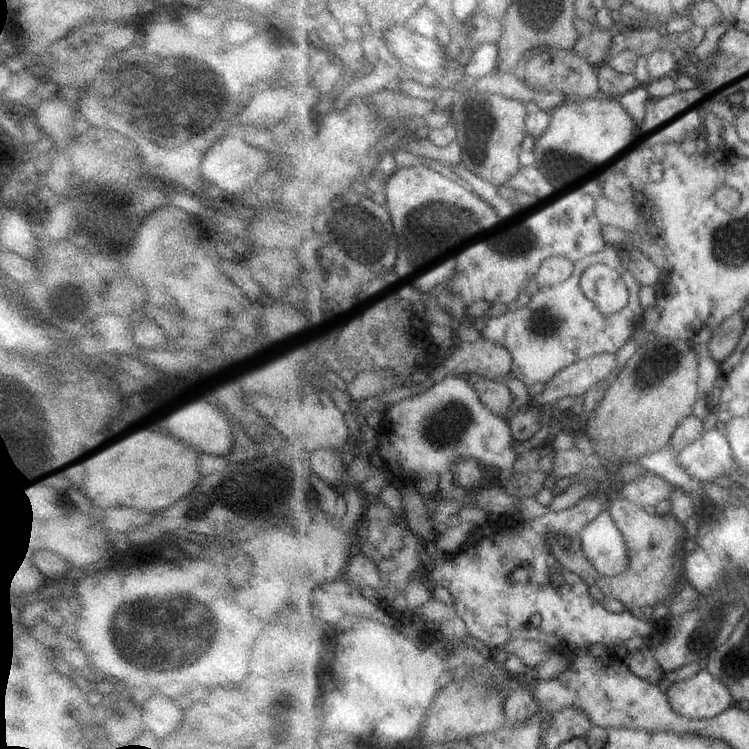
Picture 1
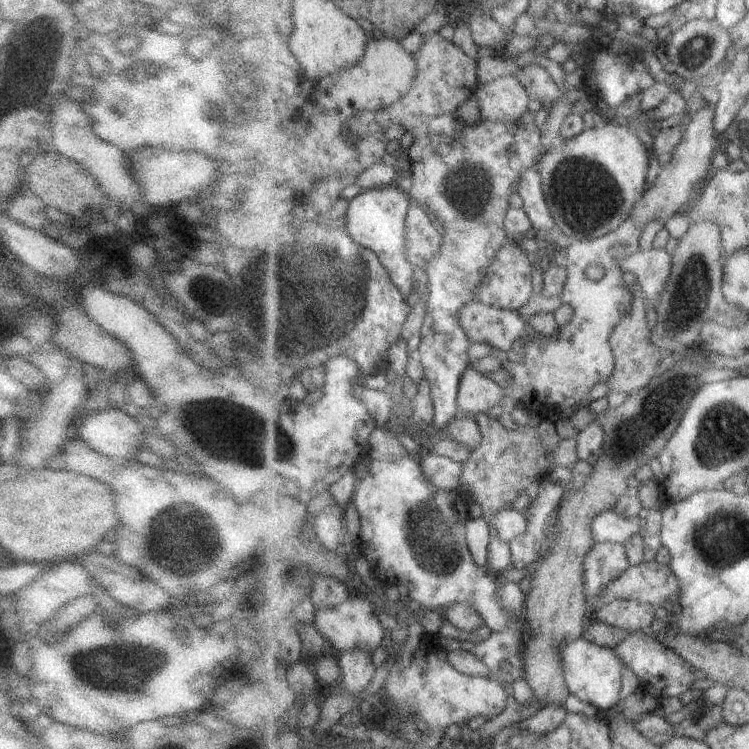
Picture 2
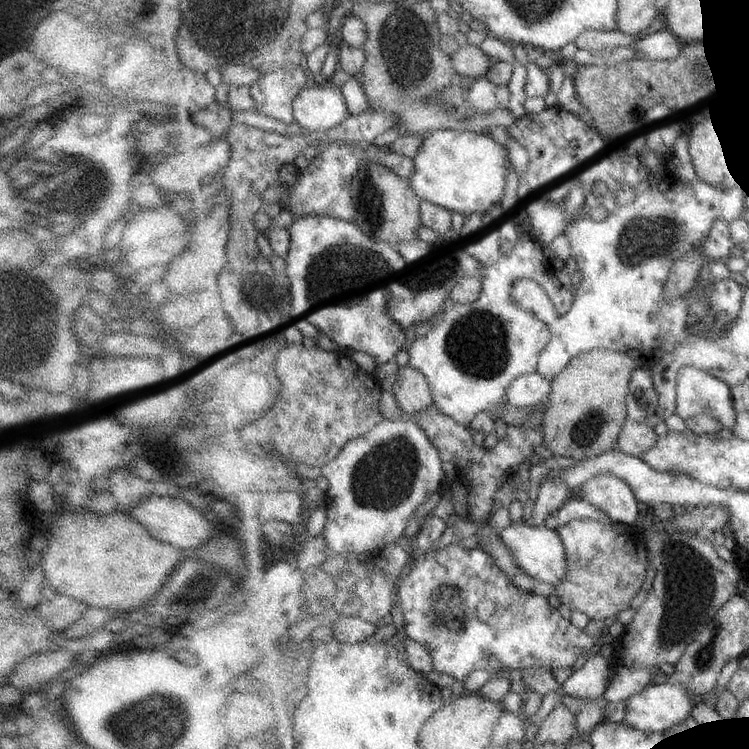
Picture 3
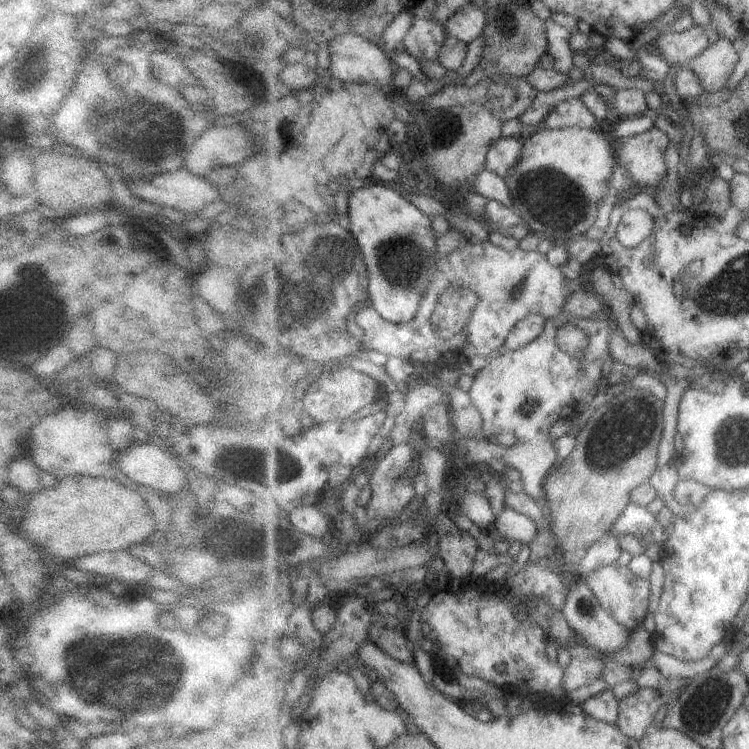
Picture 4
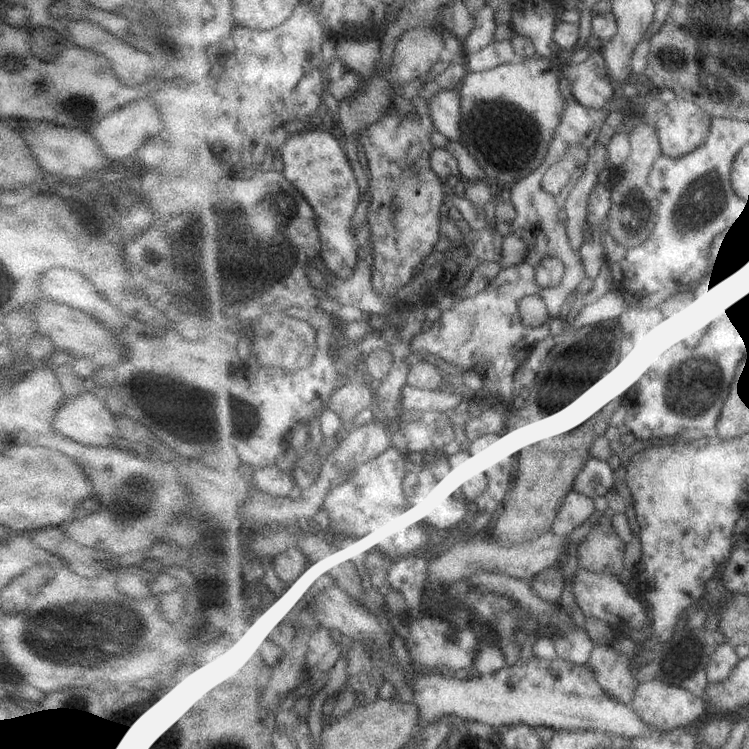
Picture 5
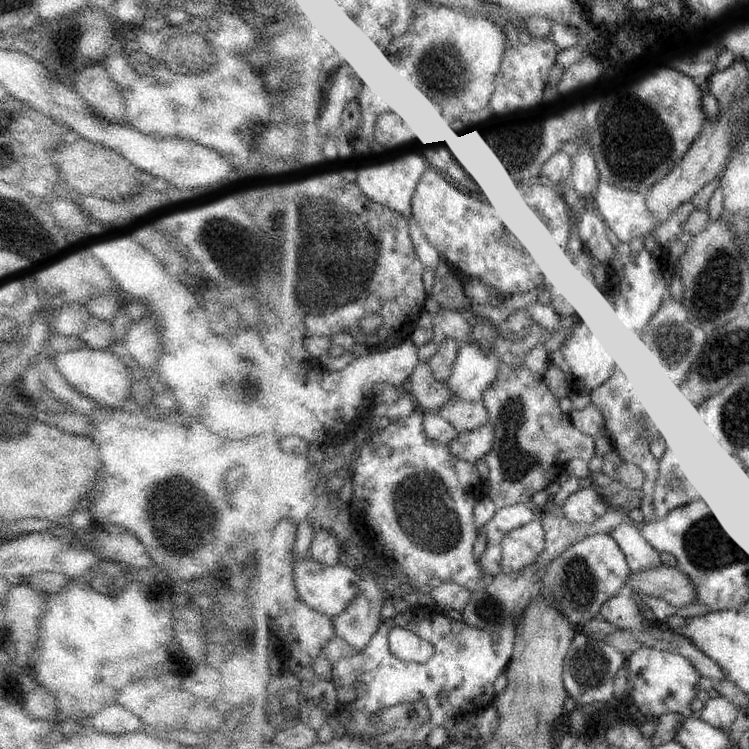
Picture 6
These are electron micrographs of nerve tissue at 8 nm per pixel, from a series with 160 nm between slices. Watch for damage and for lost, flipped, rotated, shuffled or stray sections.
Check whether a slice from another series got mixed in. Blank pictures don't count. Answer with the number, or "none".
none

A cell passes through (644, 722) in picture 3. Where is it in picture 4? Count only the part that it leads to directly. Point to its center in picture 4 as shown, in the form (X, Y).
(669, 748)

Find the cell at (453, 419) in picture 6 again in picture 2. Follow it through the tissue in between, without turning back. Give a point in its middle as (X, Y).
(465, 430)

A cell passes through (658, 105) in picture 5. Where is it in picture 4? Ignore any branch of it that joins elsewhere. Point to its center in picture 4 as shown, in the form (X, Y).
(747, 189)

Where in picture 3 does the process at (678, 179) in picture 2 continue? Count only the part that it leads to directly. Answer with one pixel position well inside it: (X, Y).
(639, 11)

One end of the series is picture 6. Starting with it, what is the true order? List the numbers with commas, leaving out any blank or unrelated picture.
6, 2, 5, 4, 1, 3

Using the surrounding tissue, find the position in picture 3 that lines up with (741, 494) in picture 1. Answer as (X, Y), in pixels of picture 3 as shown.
(685, 492)

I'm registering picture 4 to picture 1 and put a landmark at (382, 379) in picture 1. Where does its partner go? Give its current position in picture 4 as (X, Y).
(357, 436)

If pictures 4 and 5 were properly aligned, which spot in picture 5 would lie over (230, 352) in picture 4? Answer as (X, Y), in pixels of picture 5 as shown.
(174, 313)

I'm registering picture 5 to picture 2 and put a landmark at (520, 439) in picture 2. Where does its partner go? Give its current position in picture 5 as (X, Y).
(472, 385)

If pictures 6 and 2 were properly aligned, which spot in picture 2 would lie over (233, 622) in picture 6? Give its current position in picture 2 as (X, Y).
(243, 650)

